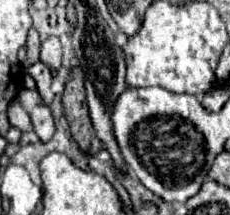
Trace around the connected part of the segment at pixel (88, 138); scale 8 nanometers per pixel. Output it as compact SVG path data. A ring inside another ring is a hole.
M75 67L71 71L69 81L65 83L63 91L63 113L69 121L69 129L77 145L93 155L101 149L101 141L95 137L89 111L87 111L87 101L85 101L85 87L83 87L83 71Z

